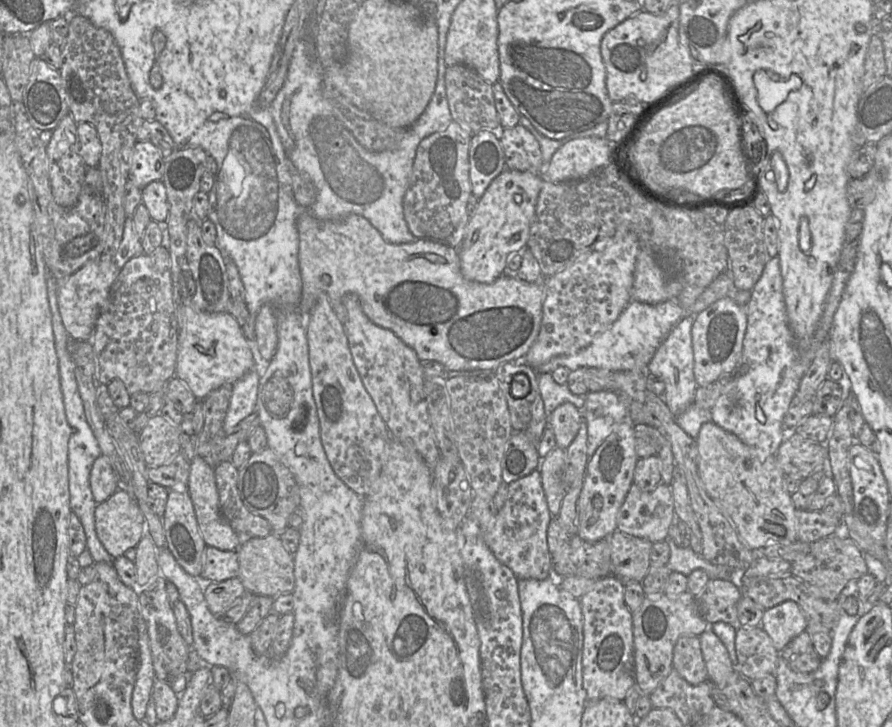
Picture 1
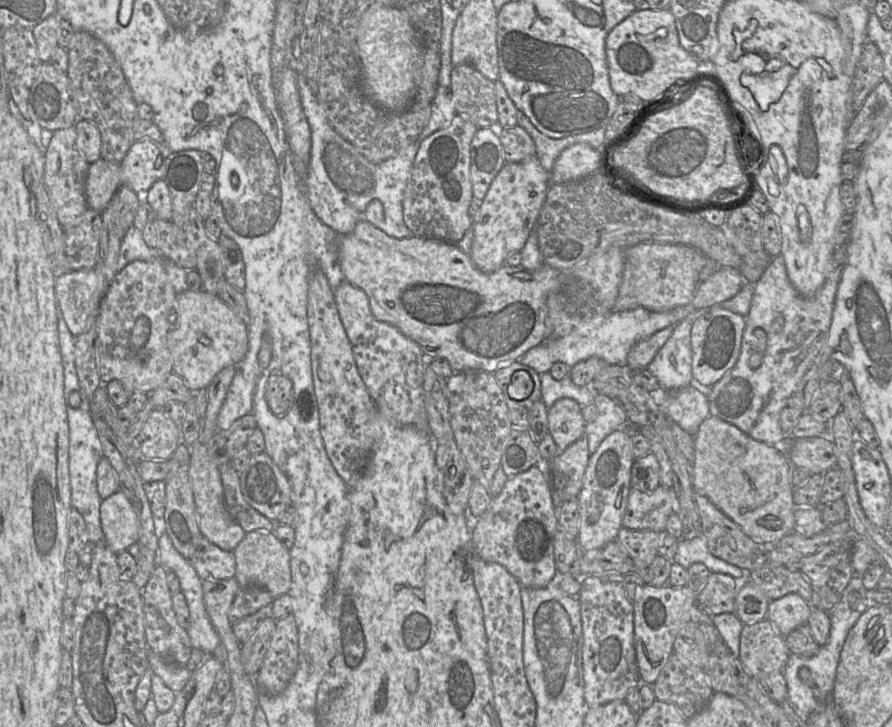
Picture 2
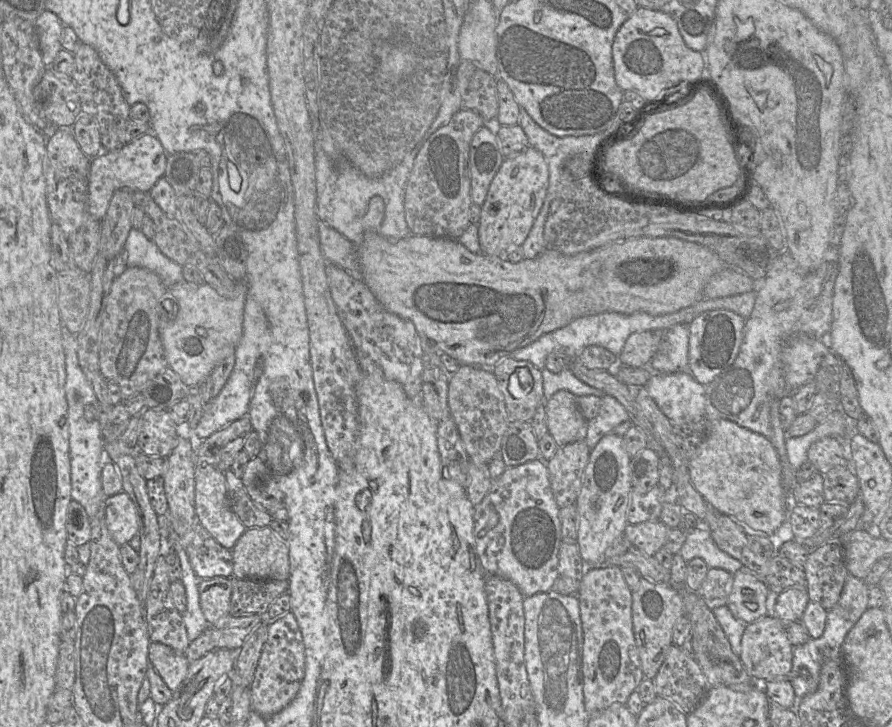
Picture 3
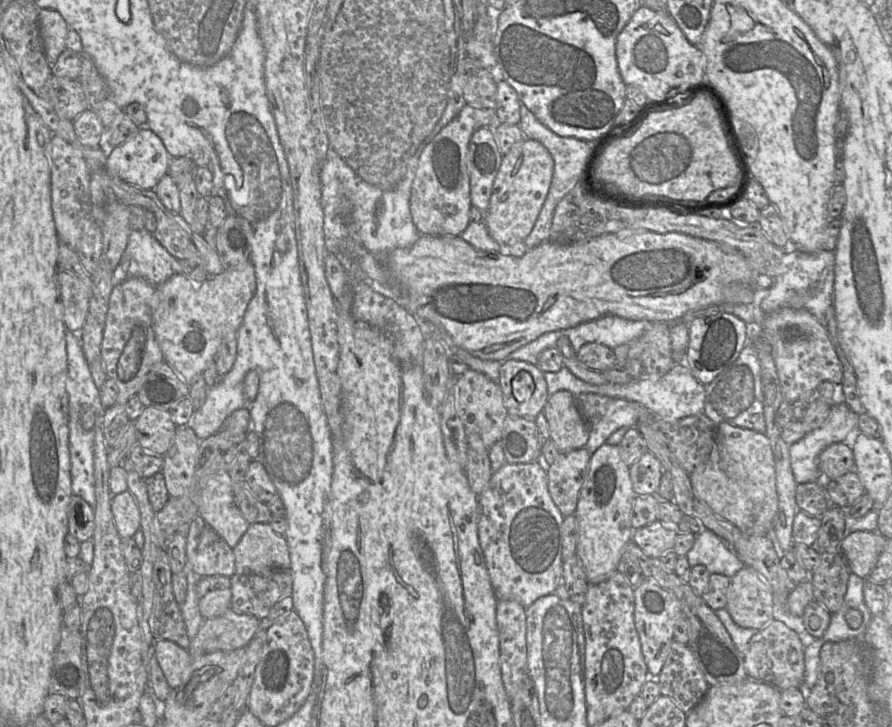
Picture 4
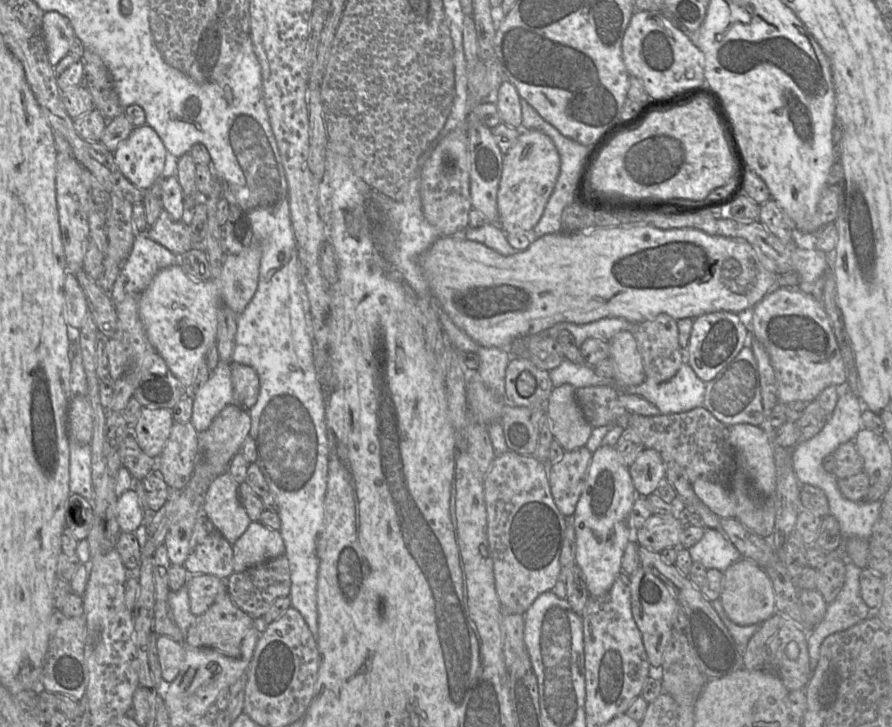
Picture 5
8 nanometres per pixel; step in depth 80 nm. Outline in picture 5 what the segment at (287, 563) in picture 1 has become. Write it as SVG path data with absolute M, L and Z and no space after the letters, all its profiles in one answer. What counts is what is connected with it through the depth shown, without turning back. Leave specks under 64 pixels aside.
M254 521L233 544L232 550L233 570L242 572L266 560L284 555L285 545L279 530Z

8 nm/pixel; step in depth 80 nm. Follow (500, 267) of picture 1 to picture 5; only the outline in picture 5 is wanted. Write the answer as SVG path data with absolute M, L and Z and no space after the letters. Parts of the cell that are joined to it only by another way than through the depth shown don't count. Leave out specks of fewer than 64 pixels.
M520 130L519 137L503 155L503 167L497 193L500 227L528 231L541 218L560 172L559 153L549 136L538 130Z

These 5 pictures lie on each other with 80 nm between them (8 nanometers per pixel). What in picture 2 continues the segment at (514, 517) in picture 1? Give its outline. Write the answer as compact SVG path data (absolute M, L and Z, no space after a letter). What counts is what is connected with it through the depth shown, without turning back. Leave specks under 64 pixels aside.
M538 465L527 471L507 477L502 491L491 499L487 510L477 519L472 519L472 548L483 560L504 566L522 587L545 588L555 577L554 535L558 529L558 508L552 500L550 478L545 476Z

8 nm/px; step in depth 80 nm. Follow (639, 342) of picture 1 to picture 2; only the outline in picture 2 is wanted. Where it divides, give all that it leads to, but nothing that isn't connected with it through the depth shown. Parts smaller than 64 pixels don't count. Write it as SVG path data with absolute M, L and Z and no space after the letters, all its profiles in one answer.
M691 303L667 311L650 311L637 307L632 310L611 312L603 318L582 320L564 337L547 337L516 361L533 368L538 374L549 372L556 362L562 362L572 368L578 362L590 357L598 357L608 365L626 366L627 355L638 341L664 328L675 326L683 319L693 318L696 314L697 311Z

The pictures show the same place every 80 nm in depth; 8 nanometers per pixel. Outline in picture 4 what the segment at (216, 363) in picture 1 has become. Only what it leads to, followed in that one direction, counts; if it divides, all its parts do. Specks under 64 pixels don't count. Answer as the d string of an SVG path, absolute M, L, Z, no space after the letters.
M250 261L243 269L226 269L204 282L193 282L183 273L179 273L156 286L152 299L155 338L163 353L164 362L167 362L186 384L191 386L200 375L203 375L209 362L215 359L222 339L228 333L237 332L255 290L255 269Z

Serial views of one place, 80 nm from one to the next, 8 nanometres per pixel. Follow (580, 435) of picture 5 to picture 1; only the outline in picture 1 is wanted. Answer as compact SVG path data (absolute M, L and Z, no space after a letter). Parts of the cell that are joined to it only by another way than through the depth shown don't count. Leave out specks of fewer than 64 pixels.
M572 403L559 405L548 417L548 427L552 429L556 439L556 446L566 450L575 439L581 421L582 412Z

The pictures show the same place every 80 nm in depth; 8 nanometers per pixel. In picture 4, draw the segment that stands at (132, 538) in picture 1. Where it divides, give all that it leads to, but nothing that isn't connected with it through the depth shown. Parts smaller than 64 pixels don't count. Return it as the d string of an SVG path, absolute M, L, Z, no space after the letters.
M130 491L112 496L111 512L121 538L131 538L140 529L140 511Z

